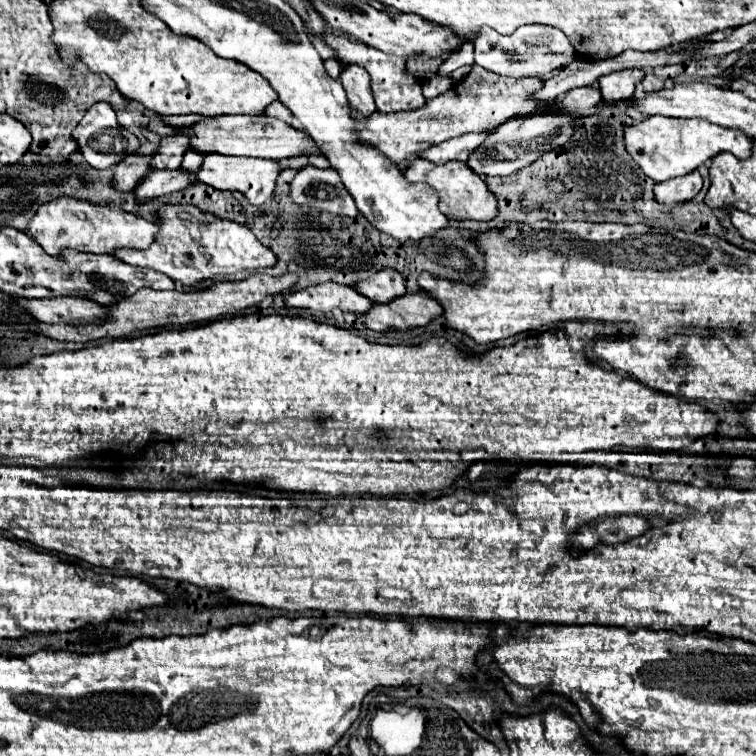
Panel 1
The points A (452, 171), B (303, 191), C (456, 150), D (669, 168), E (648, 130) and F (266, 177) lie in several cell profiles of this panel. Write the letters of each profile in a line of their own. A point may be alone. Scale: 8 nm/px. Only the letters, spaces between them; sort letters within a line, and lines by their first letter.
A
B
C
D E
F

